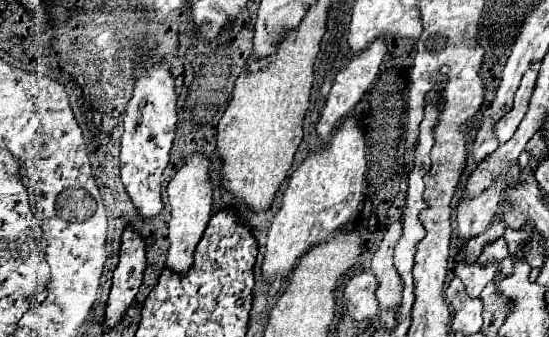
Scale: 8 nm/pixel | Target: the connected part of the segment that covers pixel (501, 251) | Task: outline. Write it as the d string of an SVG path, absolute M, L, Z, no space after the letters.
M498 239L498 241L494 241L492 245L488 245L488 247L482 251L480 261L482 261L482 263L488 263L490 259L502 261L502 259L508 257L508 255L510 255L510 253L508 253L508 247L506 247L506 241L504 241L504 239Z

